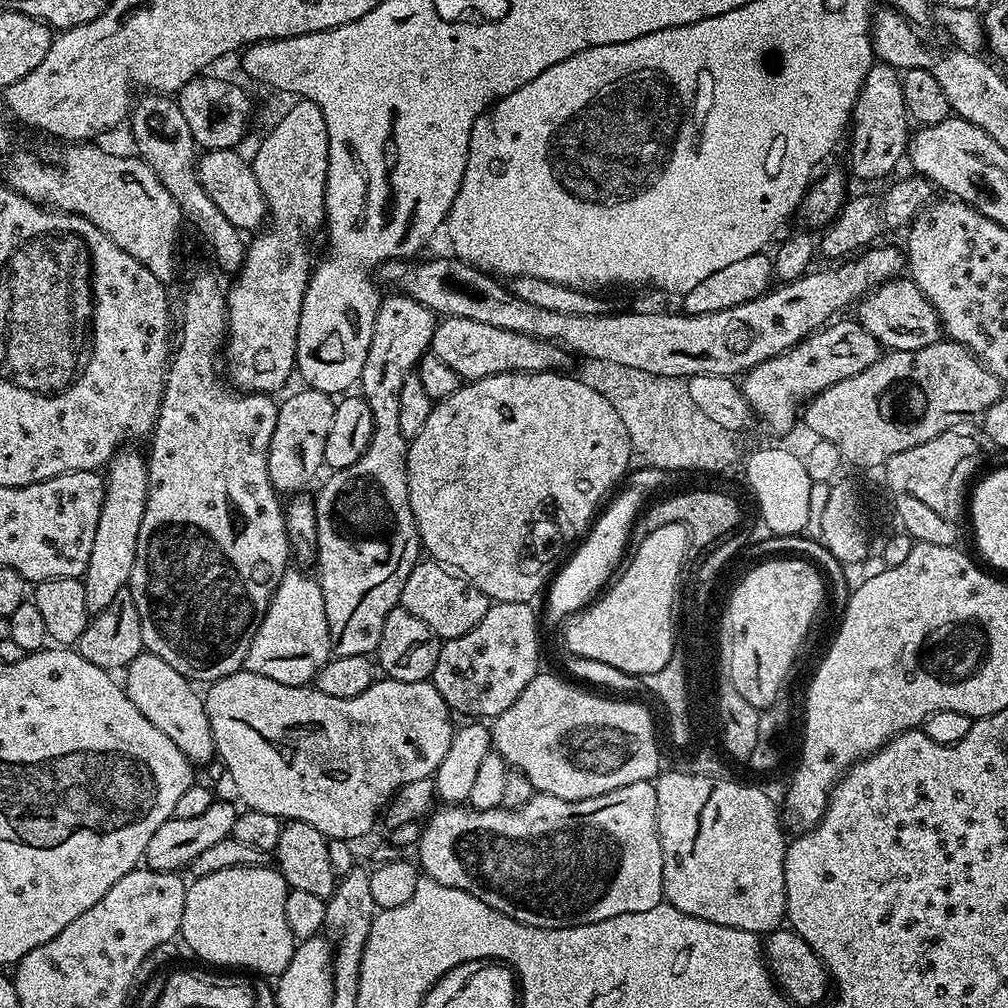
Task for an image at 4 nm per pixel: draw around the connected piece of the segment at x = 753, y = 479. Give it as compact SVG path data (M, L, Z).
M760 448L748 456L748 484L756 495L760 516L772 536L795 536L803 533L806 518L810 518L810 490L813 483L803 459L799 455L796 457L788 448Z

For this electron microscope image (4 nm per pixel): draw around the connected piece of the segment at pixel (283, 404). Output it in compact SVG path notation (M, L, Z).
M301 387L301 392L288 396L278 404L278 422L274 422L274 438L268 447L268 473L277 493L296 494L325 467L326 434L334 422L337 401L317 388Z

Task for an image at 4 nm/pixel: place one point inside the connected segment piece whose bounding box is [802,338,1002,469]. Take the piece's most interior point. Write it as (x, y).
(909, 397)

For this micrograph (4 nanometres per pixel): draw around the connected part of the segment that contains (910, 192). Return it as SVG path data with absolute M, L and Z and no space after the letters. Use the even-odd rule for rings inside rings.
M908 174L905 180L890 185L881 196L854 197L853 195L846 199L835 219L823 229L824 237L819 237L818 240L819 255L829 256L832 259L829 261L836 262L849 254L867 249L873 242L879 241L876 239L883 232L892 232L895 228L907 229L912 219L929 204L933 196L933 185L929 184L924 177L915 174Z

